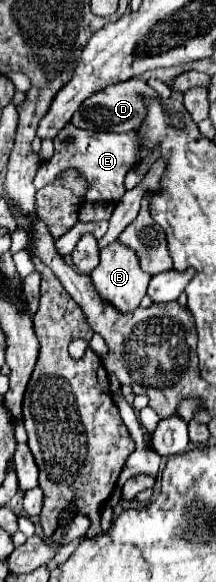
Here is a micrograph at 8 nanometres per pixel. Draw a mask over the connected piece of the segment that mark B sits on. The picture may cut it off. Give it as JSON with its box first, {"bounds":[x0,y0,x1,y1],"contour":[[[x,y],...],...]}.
{"bounds":[90,240,152,310],"contour":[[[118,240],[100,250],[100,264],[96,266],[96,270],[90,276],[94,280],[94,288],[100,292],[100,296],[106,302],[114,304],[118,310],[134,310],[140,304],[140,300],[146,296],[148,284],[152,280],[152,276],[142,270],[136,252]]]}

